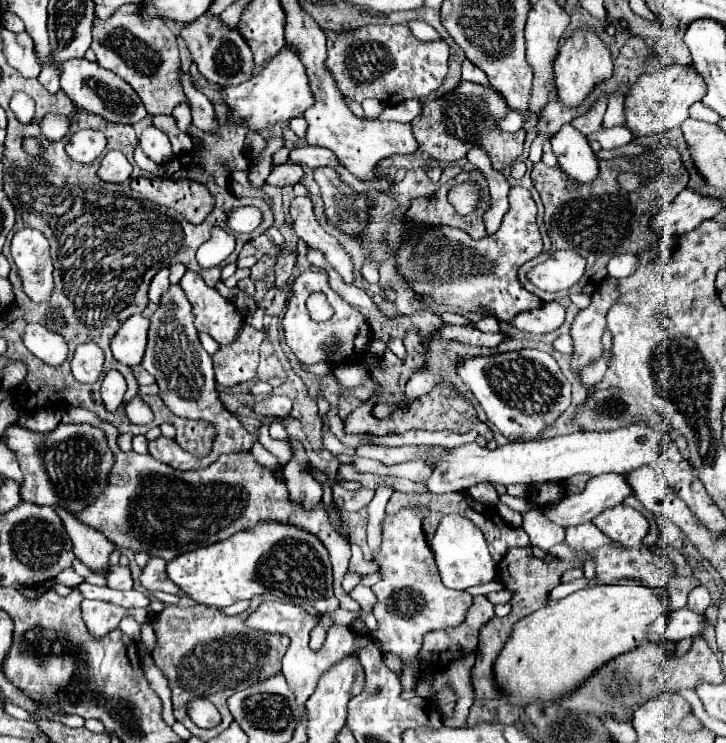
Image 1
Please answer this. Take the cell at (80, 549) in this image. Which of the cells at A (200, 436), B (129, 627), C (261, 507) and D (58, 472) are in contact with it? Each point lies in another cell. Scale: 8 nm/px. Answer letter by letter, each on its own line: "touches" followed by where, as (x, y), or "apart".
A: apart
B: apart
C: touches (96, 528)
D: touches (66, 509)

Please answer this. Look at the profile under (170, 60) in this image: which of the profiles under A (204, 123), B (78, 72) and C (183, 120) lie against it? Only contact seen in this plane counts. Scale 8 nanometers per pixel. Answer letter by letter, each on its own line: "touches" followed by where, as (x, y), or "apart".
A: touches (183, 89)
B: touches (127, 82)
C: touches (177, 105)

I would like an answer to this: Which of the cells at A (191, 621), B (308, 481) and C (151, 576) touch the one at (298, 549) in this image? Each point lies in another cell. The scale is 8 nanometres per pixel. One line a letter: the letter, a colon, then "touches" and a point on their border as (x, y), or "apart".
A: touches (209, 607)
B: apart
C: touches (173, 582)

